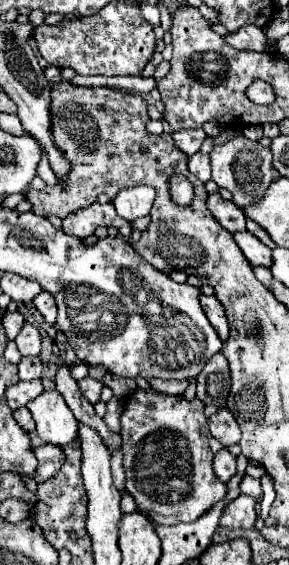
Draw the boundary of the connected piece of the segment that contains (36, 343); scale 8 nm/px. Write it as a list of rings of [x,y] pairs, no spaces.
[[[24,322],[22,330],[16,336],[16,344],[18,350],[22,352],[22,356],[38,356],[40,354],[40,332],[36,326],[32,326],[30,322]]]

